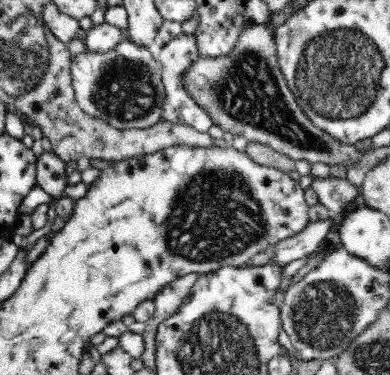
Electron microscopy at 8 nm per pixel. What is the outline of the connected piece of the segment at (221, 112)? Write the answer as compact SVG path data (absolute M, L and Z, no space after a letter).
M264 24L246 28L242 32L242 39L238 43L238 49L234 49L232 57L228 59L200 59L185 75L186 88L189 94L208 110L213 124L217 124L224 131L229 131L235 136L243 135L249 141L257 141L270 145L276 151L291 157L294 161L306 159L308 163L322 163L332 165L345 165L350 169L354 163L360 163L362 157L366 157L366 151L360 151L355 143L348 143L334 137L331 133L314 124L304 109L300 108L295 93L292 93L285 75L280 71L275 51L273 33L268 31Z

